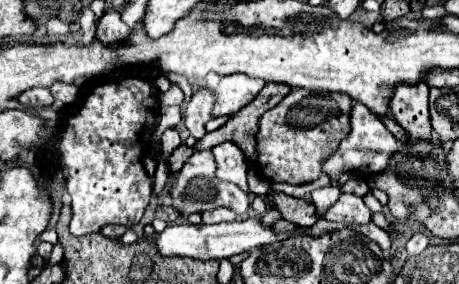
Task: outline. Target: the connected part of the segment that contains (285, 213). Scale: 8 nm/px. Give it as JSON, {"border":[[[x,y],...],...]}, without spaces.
{"border":[[[270,188],[268,196],[266,196],[268,204],[276,206],[276,210],[282,214],[282,218],[286,218],[288,222],[300,224],[300,226],[312,226],[318,218],[316,218],[316,208],[300,198],[292,198],[286,196],[284,192],[276,192]]]}

